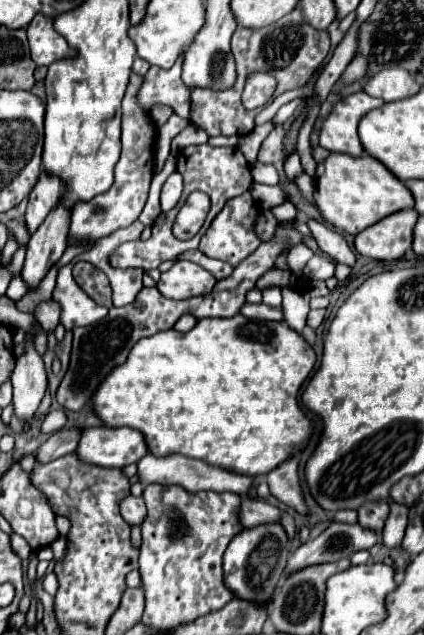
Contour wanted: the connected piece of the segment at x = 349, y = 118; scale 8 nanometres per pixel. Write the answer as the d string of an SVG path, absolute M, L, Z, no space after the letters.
M359 91L343 101L335 103L331 113L323 119L319 129L319 145L327 151L347 153L347 155L363 155L363 147L357 135L357 123L365 113L371 109L381 107L383 101L369 97L367 93Z

